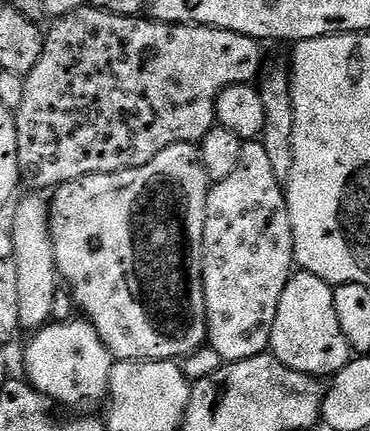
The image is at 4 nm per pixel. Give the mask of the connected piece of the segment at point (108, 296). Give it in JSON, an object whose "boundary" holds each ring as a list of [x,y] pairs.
{"boundary":[[[179,142],[166,152],[158,152],[150,164],[142,168],[130,168],[113,174],[91,174],[78,180],[55,187],[48,207],[48,222],[52,226],[52,239],[56,253],[56,269],[61,279],[72,289],[72,298],[80,305],[87,322],[102,336],[102,344],[112,353],[116,362],[171,362],[188,358],[208,341],[208,317],[204,295],[204,233],[206,232],[206,204],[210,183],[208,173],[202,164],[199,145]]]}

